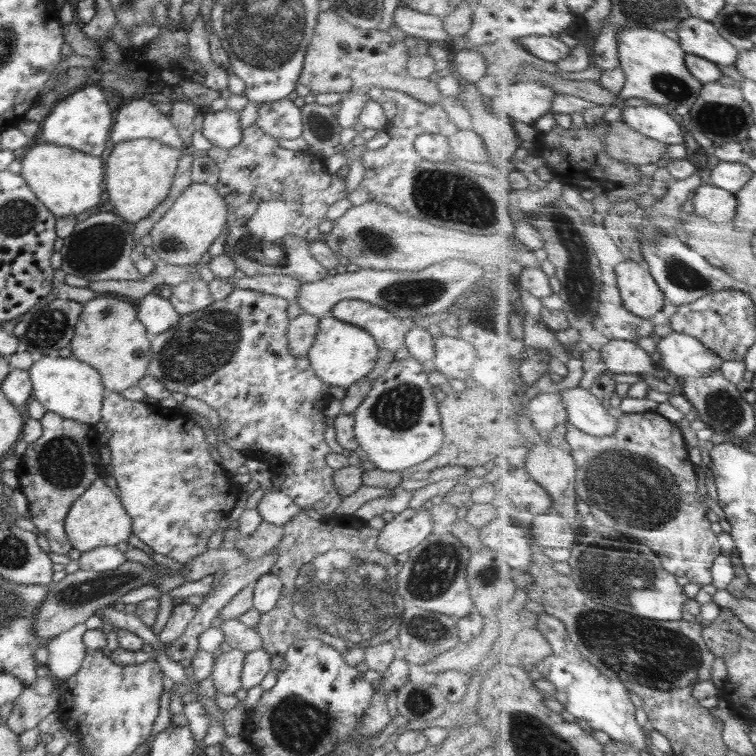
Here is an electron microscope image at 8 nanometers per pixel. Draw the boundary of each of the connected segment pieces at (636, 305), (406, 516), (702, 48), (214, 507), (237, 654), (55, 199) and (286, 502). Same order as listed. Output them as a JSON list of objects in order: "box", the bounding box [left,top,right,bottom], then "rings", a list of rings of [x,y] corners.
[{"box":[617,259,667,319],"rings":[[[627,259],[617,266],[619,288],[626,308],[645,319],[656,318],[666,306],[667,293],[646,264]]]},{"box":[376,507,432,557],"rings":[[[408,507],[384,525],[376,539],[376,546],[394,557],[409,552],[432,533],[432,524],[430,511]]]},{"box":[677,16,742,66],"rings":[[[696,16],[682,22],[677,34],[687,54],[697,54],[719,64],[735,66],[742,54],[739,48],[720,34],[712,21]]]},{"box":[101,391,244,564],"rings":[[[106,391],[103,398],[101,408],[101,421],[106,425],[107,430],[112,431],[110,440],[107,441],[107,447],[110,449],[110,469],[111,475],[116,478],[117,496],[120,498],[120,503],[124,505],[124,510],[130,515],[132,521],[133,535],[137,536],[144,544],[148,544],[156,554],[162,554],[168,558],[176,560],[180,564],[186,564],[202,556],[208,550],[206,543],[212,533],[217,530],[218,523],[224,518],[230,516],[230,512],[235,508],[236,502],[240,500],[240,496],[244,492],[244,488],[234,482],[234,472],[226,470],[220,466],[220,462],[211,446],[206,440],[205,433],[200,425],[197,425],[180,405],[174,408],[162,407],[158,403],[143,403],[143,401],[128,400],[118,391]]]},{"box":[212,649,246,695],"rings":[[[238,649],[215,657],[212,680],[218,693],[234,695],[241,689],[241,672],[246,653]]]},{"box":[21,143,105,216],"rings":[[[41,143],[21,160],[21,175],[44,206],[59,216],[78,215],[98,206],[102,200],[105,165],[101,157],[86,154],[70,147]]]},{"box":[256,490,304,526],"rings":[[[283,490],[265,493],[262,496],[262,500],[258,502],[256,510],[264,521],[278,526],[283,526],[283,524],[293,519],[298,513],[304,512]]]}]

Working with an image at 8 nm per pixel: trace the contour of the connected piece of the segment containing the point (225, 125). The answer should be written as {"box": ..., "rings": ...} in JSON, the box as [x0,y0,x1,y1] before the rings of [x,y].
{"box":[201,106,243,148],"rings":[[[227,106],[214,113],[205,112],[201,132],[214,147],[234,148],[243,135],[239,120],[240,113]]]}

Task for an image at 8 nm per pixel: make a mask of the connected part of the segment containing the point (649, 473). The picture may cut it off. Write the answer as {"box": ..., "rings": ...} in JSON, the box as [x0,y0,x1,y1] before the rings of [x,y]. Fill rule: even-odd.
{"box":[566,411,722,586],"rings":[[[648,411],[641,413],[628,413],[624,414],[622,418],[618,419],[618,430],[614,436],[593,436],[580,430],[580,428],[570,423],[570,420],[566,422],[567,426],[567,442],[570,445],[570,450],[575,460],[579,465],[579,474],[577,476],[577,492],[579,493],[580,501],[589,505],[590,512],[594,514],[598,520],[598,524],[602,524],[606,527],[612,527],[620,534],[626,534],[640,542],[644,542],[648,548],[654,549],[662,559],[664,569],[666,571],[678,576],[687,577],[691,582],[700,586],[706,586],[714,582],[713,569],[715,563],[722,555],[722,544],[718,540],[718,534],[712,531],[712,520],[708,518],[708,506],[705,502],[705,498],[698,492],[698,472],[696,472],[696,466],[690,460],[690,452],[684,440],[684,434],[682,429],[678,428],[672,421],[668,420],[666,416],[658,413],[657,411]]]}

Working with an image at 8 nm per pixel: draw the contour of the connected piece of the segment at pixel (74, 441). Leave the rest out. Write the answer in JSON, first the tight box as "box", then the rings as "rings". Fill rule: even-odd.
{"box":[16,411,104,555],"rings":[[[46,411],[40,424],[42,436],[32,444],[28,443],[24,456],[20,458],[16,471],[20,481],[18,489],[26,495],[29,519],[46,536],[50,550],[55,555],[66,555],[73,548],[66,536],[66,515],[72,504],[102,475],[100,450],[104,446],[94,426],[63,418],[55,412]]]}

